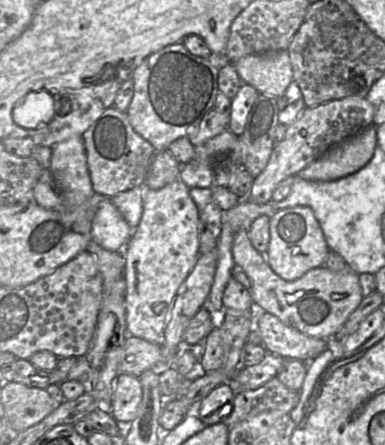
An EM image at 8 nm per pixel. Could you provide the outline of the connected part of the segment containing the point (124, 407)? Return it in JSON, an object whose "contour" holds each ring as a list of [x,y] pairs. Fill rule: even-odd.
{"contour":[[[120,373],[115,380],[111,415],[123,426],[129,425],[137,415],[142,396],[143,391],[139,378]]]}

